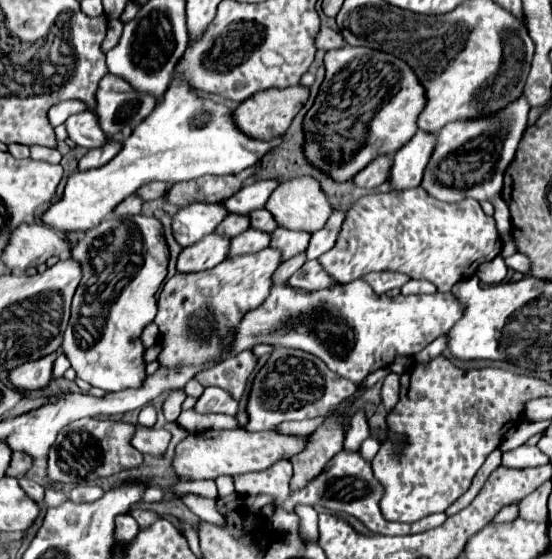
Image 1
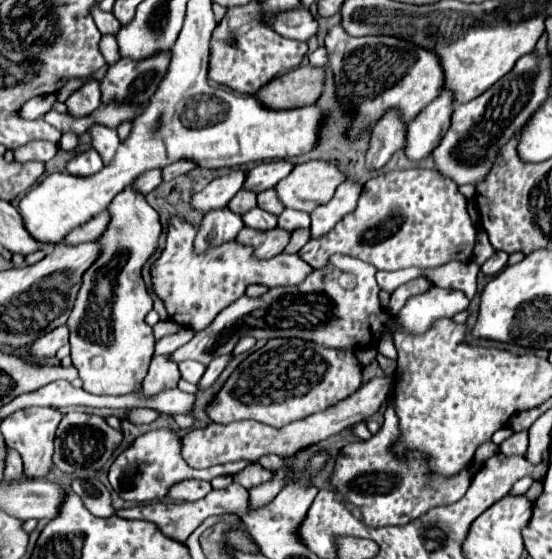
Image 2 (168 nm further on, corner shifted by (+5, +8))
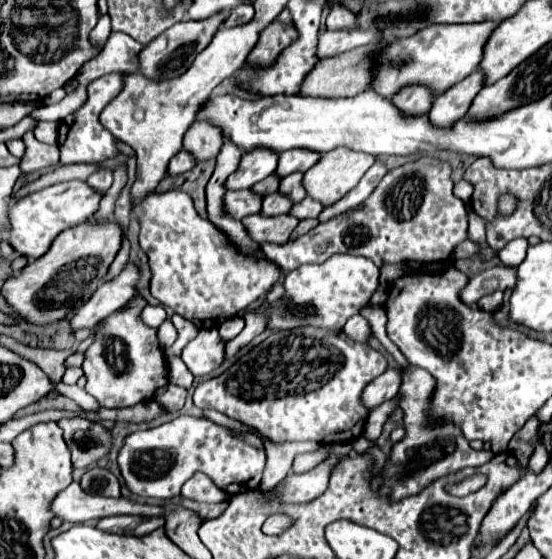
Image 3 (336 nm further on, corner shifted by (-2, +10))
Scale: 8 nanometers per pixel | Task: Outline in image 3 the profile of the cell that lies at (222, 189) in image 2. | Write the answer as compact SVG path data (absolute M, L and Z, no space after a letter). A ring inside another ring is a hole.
M252 149L242 155L238 169L228 177L226 189L250 189L254 183L272 175L278 167L278 155L272 149Z

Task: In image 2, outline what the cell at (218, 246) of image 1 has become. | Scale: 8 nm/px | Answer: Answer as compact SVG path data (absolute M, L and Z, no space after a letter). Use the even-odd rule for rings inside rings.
M227 207L221 211L209 211L209 215L205 215L199 225L199 233L195 237L195 251L203 253L211 247L235 241L241 229L243 229L241 217L229 211Z

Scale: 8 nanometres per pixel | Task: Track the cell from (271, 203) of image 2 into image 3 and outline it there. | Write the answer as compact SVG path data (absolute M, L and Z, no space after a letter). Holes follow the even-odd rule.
M290 173L288 177L284 177L280 181L280 193L292 197L292 201L302 201L306 197L306 189L302 185L302 177L304 173Z

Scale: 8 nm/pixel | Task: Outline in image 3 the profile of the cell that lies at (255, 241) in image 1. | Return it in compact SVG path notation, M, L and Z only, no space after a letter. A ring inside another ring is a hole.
M270 193L264 197L264 205L262 205L262 211L264 215L282 215L282 213L288 213L292 209L292 199L282 195L282 193Z

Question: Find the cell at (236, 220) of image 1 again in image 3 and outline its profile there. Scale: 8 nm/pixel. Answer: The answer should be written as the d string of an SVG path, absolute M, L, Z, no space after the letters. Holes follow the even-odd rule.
M268 175L264 181L256 183L256 185L252 187L252 191L254 191L254 193L260 193L260 195L266 195L266 193L274 193L274 191L278 189L278 185L280 185L280 177Z

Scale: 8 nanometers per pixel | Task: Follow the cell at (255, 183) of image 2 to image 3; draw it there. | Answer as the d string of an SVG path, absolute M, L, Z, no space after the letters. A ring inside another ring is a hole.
M290 149L290 151L282 151L276 173L280 173L280 177L286 177L288 173L294 173L294 171L302 171L304 173L312 165L316 165L318 159L320 159L320 153L310 151L310 149Z

